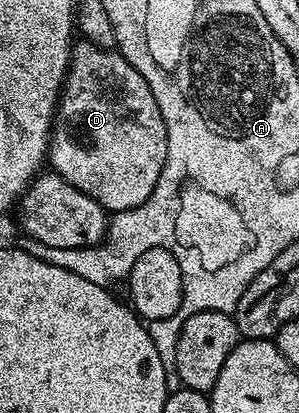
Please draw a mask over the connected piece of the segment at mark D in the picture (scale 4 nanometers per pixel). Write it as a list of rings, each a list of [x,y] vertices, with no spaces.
[[[90,42],[76,43],[71,66],[55,110],[55,122],[49,149],[50,167],[65,182],[77,186],[89,198],[93,198],[108,213],[133,210],[153,194],[157,178],[167,165],[167,131],[165,118],[153,98],[153,90],[136,68],[120,56],[118,51],[98,48]]]

